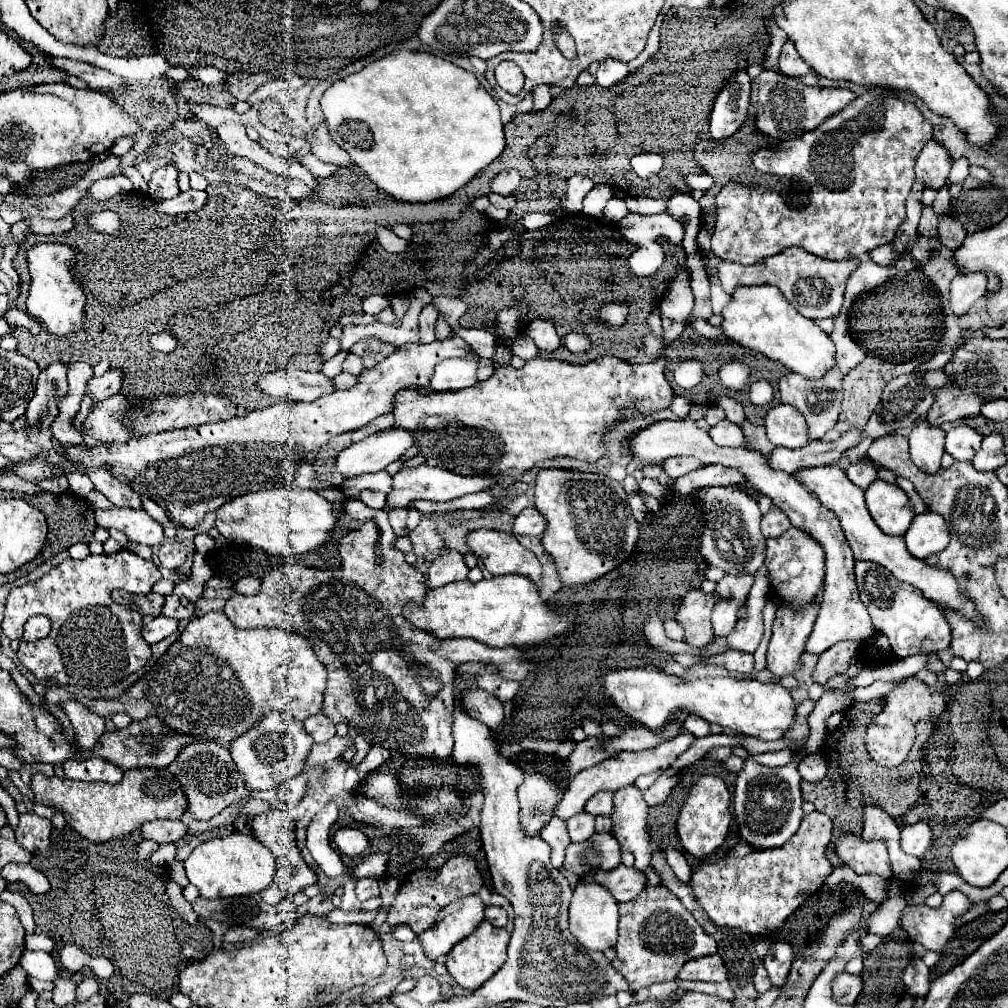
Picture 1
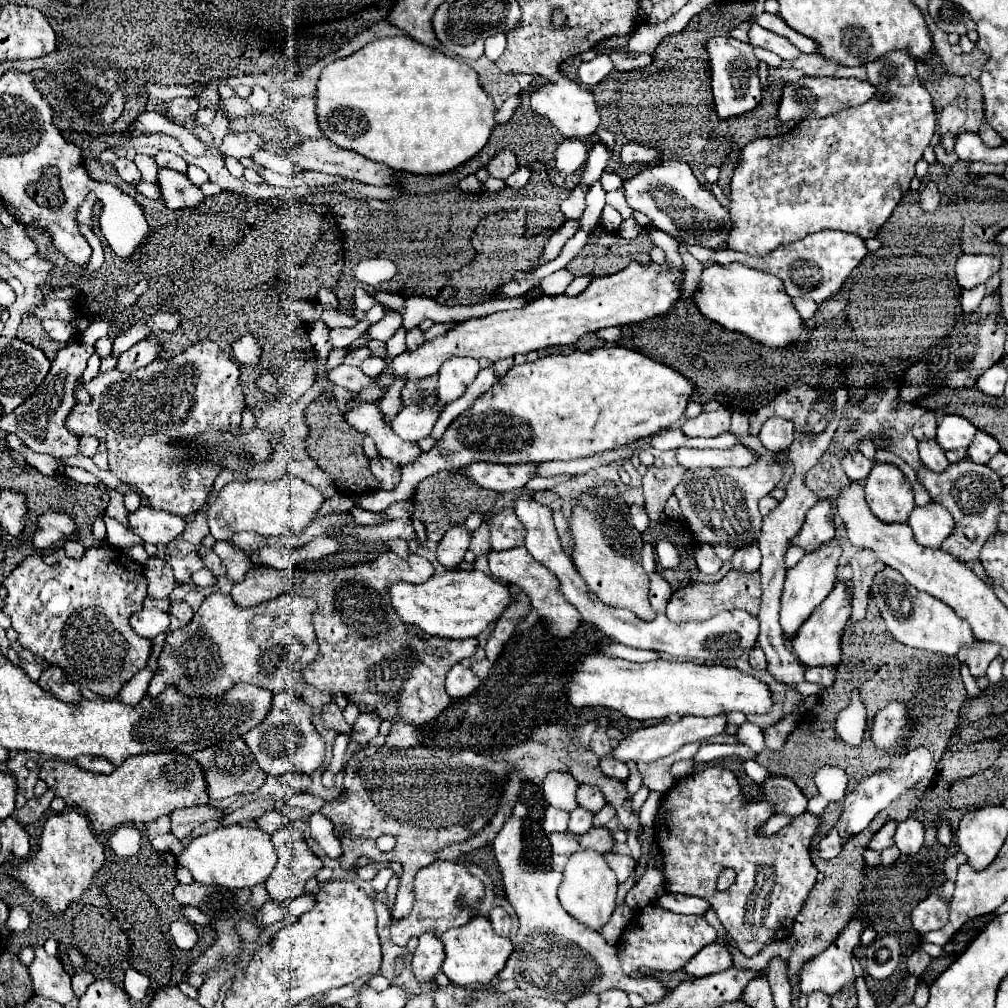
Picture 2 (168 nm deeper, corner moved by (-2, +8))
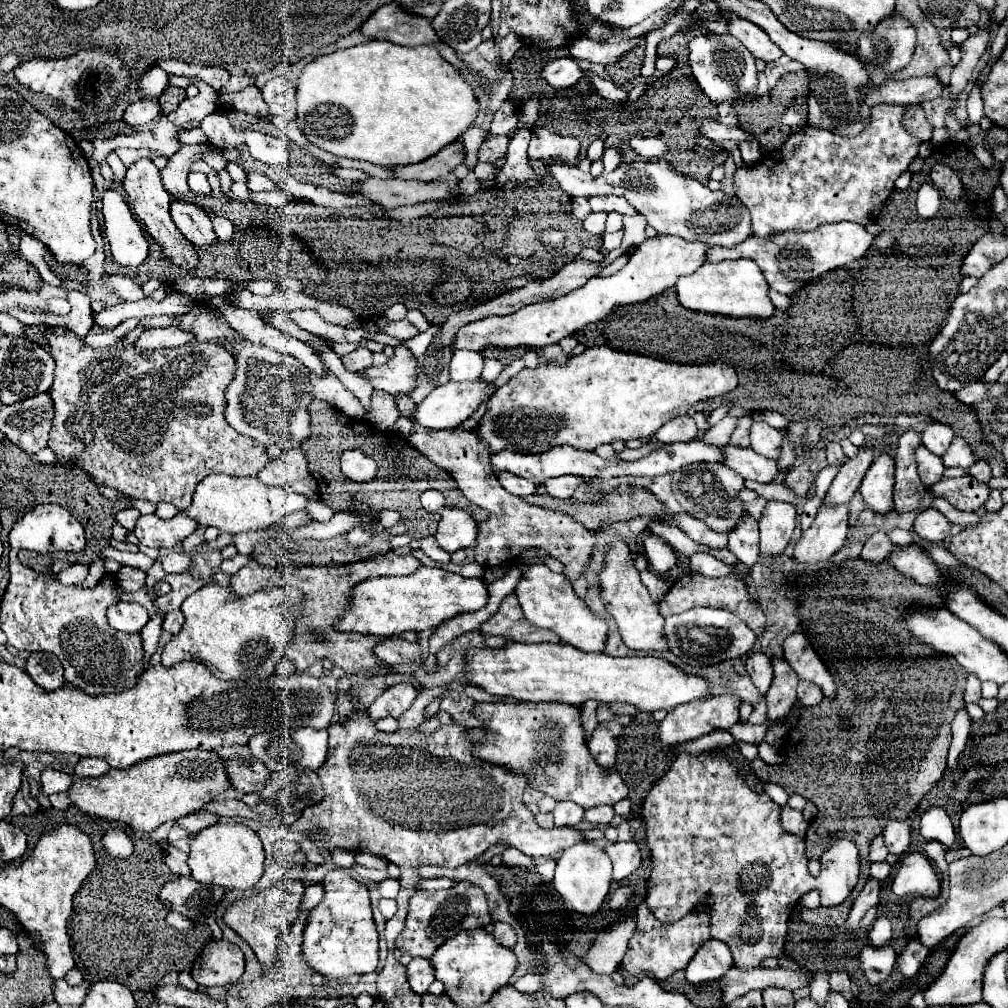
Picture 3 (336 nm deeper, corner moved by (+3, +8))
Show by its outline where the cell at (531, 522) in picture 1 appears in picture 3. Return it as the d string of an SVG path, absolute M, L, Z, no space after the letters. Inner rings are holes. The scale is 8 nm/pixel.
M559 476L559 478L549 478L543 486L545 486L545 492L551 496L551 498L559 498L559 500L565 500L565 498L571 498L571 494L575 492L575 488L583 482L581 476Z

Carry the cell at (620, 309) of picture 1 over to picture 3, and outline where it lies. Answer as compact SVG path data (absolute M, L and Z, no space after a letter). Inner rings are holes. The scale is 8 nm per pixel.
M677 236L649 238L631 254L629 262L609 278L591 278L585 286L561 298L523 306L509 316L489 316L485 320L477 320L471 322L469 326L463 326L461 334L457 334L457 342L453 342L453 352L455 350L483 352L489 348L511 350L519 346L543 348L543 346L557 344L561 338L579 332L587 324L601 322L601 318L611 314L617 306L643 304L663 294L665 290L673 288L677 278L693 274L705 262L705 252L707 252L705 244L685 242L683 238Z

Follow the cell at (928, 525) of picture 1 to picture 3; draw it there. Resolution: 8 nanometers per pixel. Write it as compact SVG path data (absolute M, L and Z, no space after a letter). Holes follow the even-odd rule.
M927 508L917 514L913 528L927 542L941 542L949 534L951 522L939 510Z

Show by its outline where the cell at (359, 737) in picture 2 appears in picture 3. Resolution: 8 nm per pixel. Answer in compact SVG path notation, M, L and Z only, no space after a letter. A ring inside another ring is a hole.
M395 684L391 688L387 688L369 708L367 708L367 714L369 718L373 718L375 722L379 718L385 718L385 716L393 716L397 718L399 714L403 714L405 710L409 710L409 706L413 704L415 700L415 688L411 684Z

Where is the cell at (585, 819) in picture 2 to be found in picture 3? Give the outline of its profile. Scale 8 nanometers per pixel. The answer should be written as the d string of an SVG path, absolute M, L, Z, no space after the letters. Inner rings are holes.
M557 802L553 810L555 826L577 826L583 820L583 814L585 810L575 802Z

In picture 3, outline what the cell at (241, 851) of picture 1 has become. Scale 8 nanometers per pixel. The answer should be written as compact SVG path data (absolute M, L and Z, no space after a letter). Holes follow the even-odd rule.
M215 824L201 830L191 840L189 868L191 876L201 884L215 884L227 890L247 890L257 884L263 874L265 852L261 838L243 824Z

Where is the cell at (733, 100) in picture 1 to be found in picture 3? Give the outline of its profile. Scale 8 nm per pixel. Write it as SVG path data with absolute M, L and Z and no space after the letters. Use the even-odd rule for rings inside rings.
M695 36L689 42L689 64L701 90L711 102L733 102L737 98L753 98L757 94L757 70L753 54L733 36Z

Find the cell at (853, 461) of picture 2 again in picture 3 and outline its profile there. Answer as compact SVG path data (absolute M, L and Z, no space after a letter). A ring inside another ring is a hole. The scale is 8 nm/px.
M829 442L829 444L825 446L825 450L827 450L827 462L829 462L831 466L835 466L835 464L845 464L845 462L847 462L847 456L845 456L843 448L841 448L837 442Z

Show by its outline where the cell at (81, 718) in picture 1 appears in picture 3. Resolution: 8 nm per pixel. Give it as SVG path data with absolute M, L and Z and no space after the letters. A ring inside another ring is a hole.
M33 652L27 660L25 670L33 678L35 684L39 684L41 688L45 688L49 692L63 688L63 682L65 682L63 666L55 654Z

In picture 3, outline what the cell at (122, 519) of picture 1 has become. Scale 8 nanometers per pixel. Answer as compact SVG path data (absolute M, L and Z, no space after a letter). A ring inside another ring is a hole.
M155 514L139 516L133 534L139 544L153 548L173 548L181 540L185 540L199 524L183 514L177 514L169 520L161 520Z

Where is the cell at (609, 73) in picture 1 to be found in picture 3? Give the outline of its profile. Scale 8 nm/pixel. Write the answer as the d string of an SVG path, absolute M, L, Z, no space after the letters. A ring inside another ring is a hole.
M557 58L543 68L543 78L553 88L569 88L583 78L583 68L573 58Z

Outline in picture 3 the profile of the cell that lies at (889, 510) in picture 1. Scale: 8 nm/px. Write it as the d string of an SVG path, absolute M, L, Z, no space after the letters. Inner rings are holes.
M881 454L873 460L869 466L859 492L865 500L865 504L875 514L889 514L893 512L893 474L895 474L895 462L889 454Z

